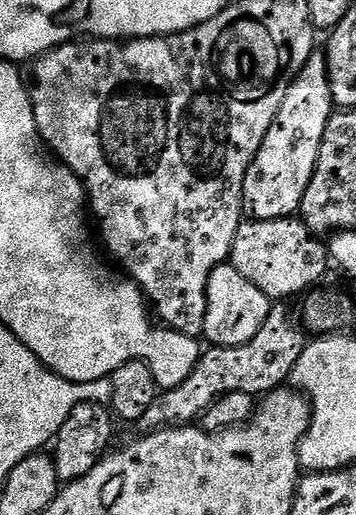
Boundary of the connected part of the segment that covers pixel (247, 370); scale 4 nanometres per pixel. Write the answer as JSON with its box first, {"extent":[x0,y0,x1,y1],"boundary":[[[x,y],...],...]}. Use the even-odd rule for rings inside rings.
{"extent":[140,302,307,432],"boundary":[[[274,302],[269,308],[263,329],[259,329],[259,333],[255,333],[247,345],[210,346],[202,354],[187,381],[183,381],[183,385],[170,387],[158,394],[155,405],[143,413],[140,426],[145,427],[146,432],[151,432],[170,425],[193,425],[220,395],[247,393],[254,397],[264,397],[270,391],[286,386],[307,342],[302,320],[294,312],[293,316],[289,307],[288,302]]]}

